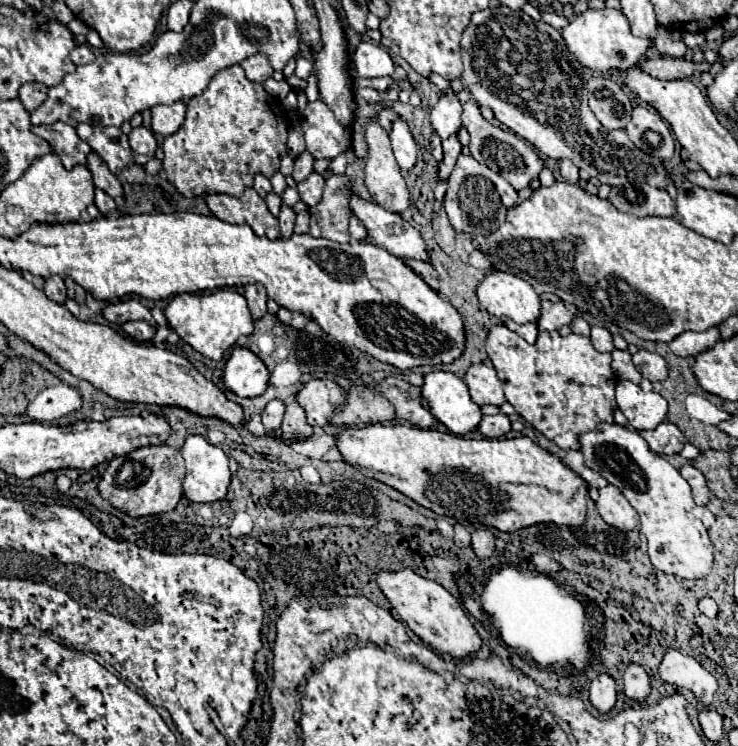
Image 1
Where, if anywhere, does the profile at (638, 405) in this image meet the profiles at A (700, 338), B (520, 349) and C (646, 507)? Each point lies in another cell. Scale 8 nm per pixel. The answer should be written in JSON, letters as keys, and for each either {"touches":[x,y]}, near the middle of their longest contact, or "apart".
{"A":"apart","B":{"touches":[615,393]},"C":{"touches":[633,427]}}

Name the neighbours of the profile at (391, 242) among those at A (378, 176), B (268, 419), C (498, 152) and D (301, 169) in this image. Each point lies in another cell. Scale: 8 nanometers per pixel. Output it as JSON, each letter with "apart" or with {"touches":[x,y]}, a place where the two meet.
{"A":{"touches":[384,208]},"B":"apart","C":"apart","D":"apart"}

